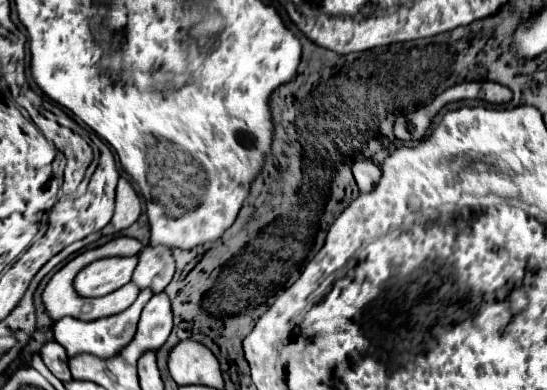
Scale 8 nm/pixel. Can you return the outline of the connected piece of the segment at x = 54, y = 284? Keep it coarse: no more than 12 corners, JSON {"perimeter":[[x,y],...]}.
{"perimeter":[[109,242],[77,254],[49,280],[43,302],[59,320],[97,320],[119,314],[139,290],[83,298],[73,280],[98,259],[129,254]]}

